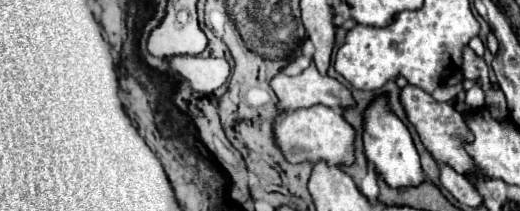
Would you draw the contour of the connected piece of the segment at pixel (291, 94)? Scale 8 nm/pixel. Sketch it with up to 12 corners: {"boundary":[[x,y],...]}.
{"boundary":[[314,66],[278,74],[270,86],[280,112],[324,104],[356,106],[350,90]]}

